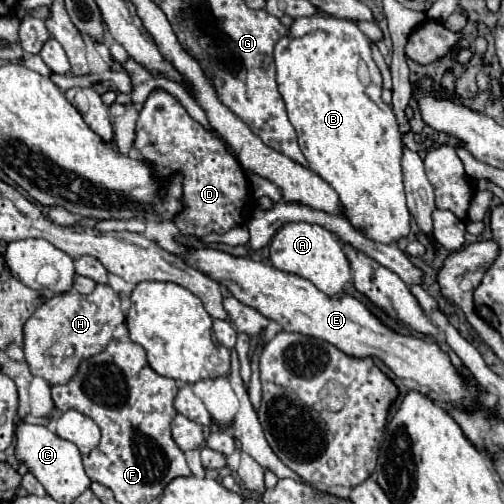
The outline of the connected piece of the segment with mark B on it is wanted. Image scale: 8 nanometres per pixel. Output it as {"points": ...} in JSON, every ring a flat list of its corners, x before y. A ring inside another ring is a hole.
{"points":[[297,17,289,33,275,45,277,87,285,101,289,121,297,131,301,153,309,169,325,179,339,195,345,217,353,227,361,229,369,239,379,243,393,243,409,235,411,215,405,205,403,173,401,173,401,135,391,111,381,99,381,71,375,65,369,49,369,39,351,21,337,17]]}

